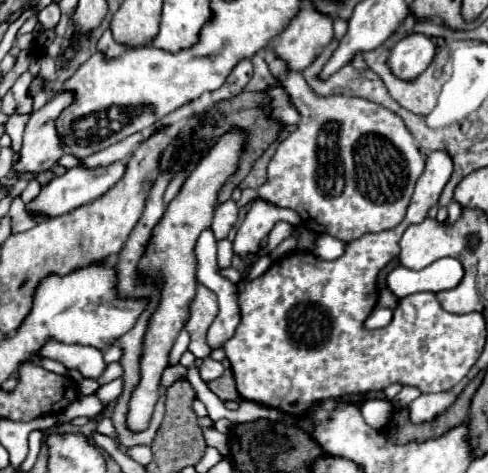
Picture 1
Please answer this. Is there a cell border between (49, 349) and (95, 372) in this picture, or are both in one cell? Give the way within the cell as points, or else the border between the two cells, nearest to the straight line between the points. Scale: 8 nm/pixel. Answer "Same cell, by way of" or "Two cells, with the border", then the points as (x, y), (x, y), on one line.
Same cell, by way of (92, 362)

